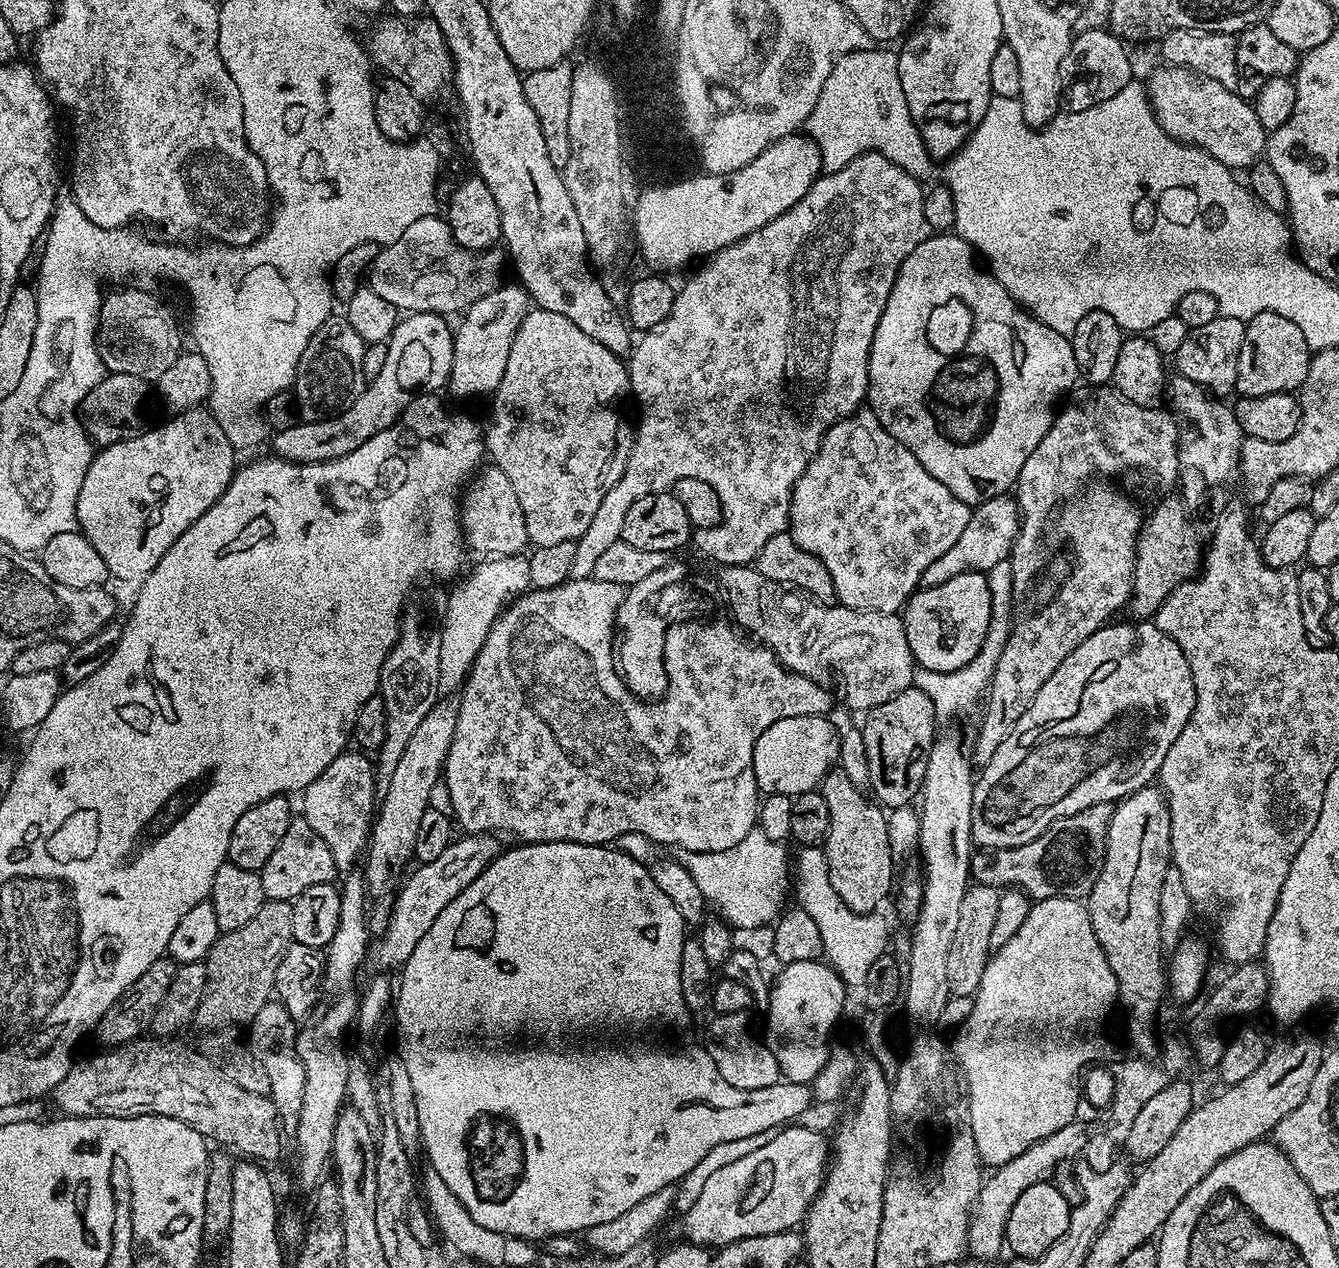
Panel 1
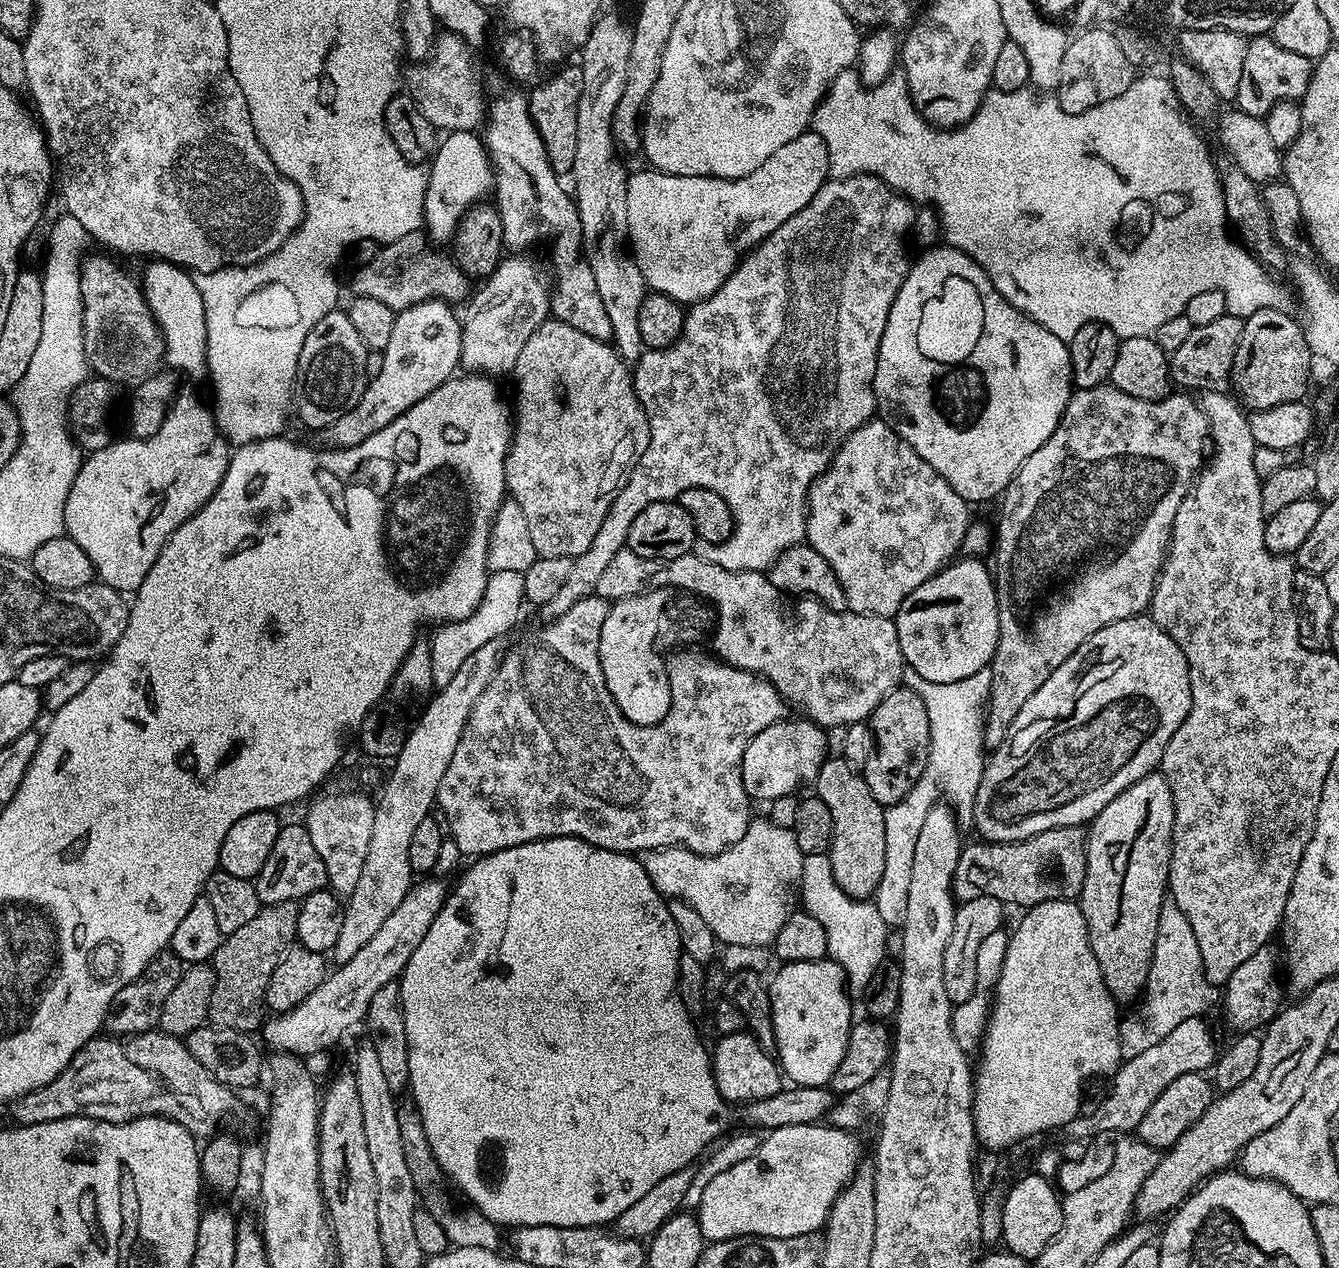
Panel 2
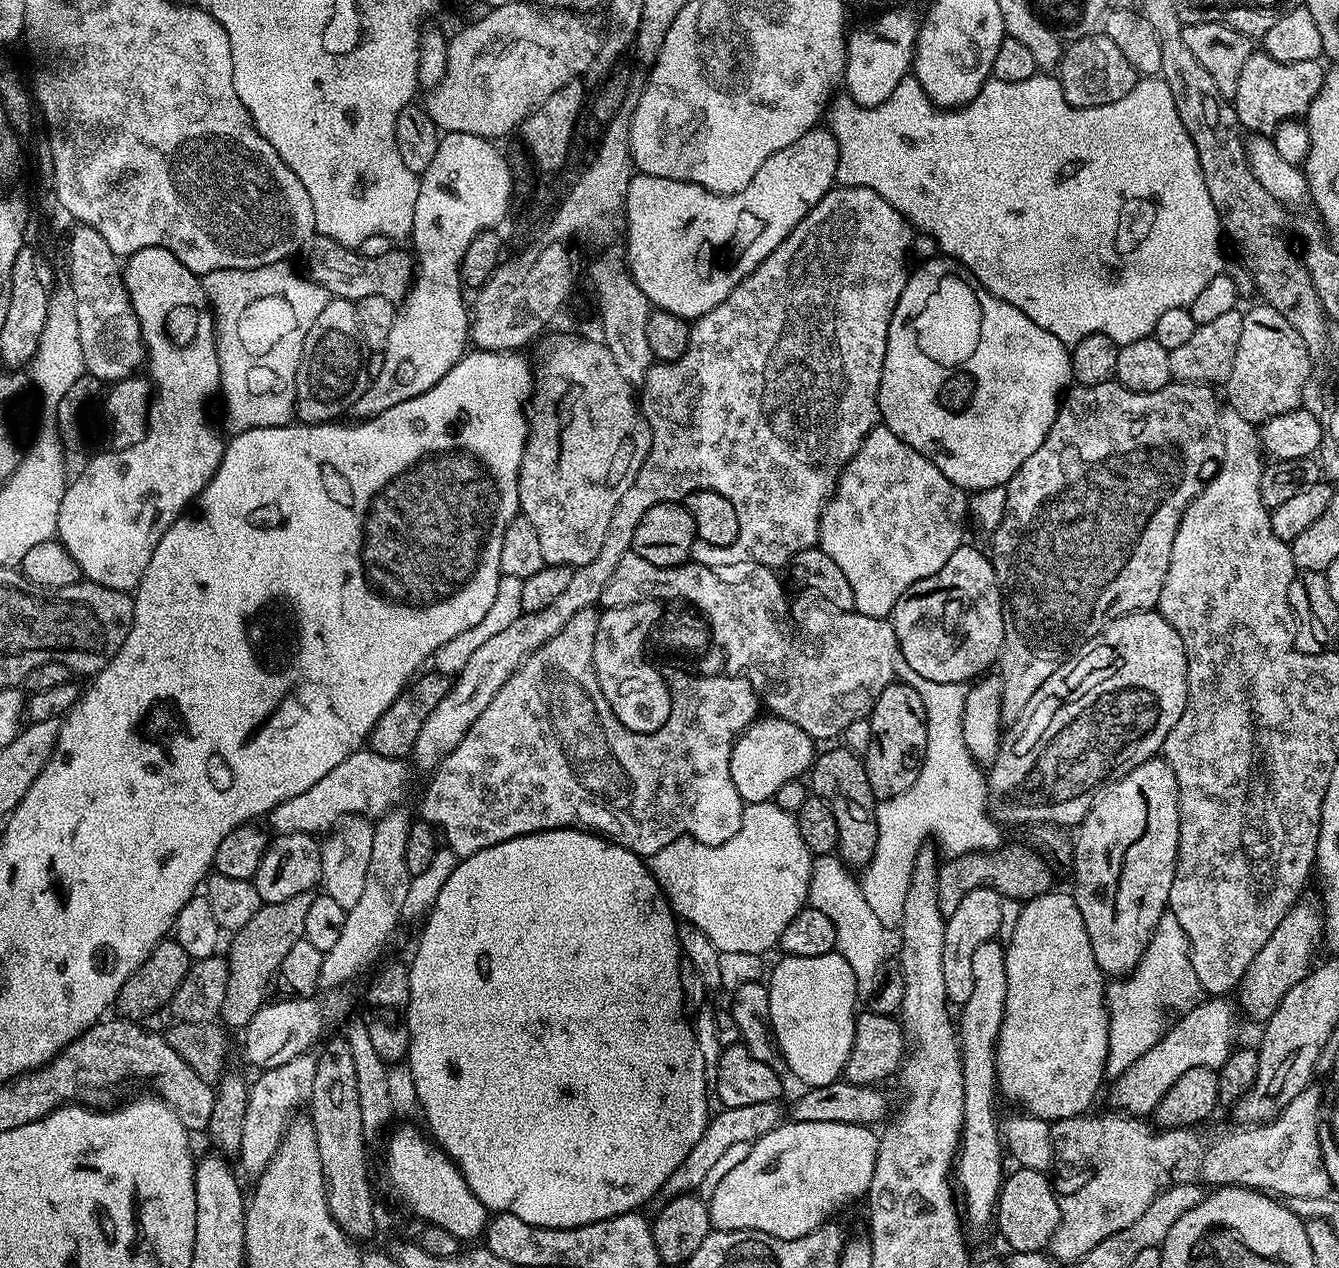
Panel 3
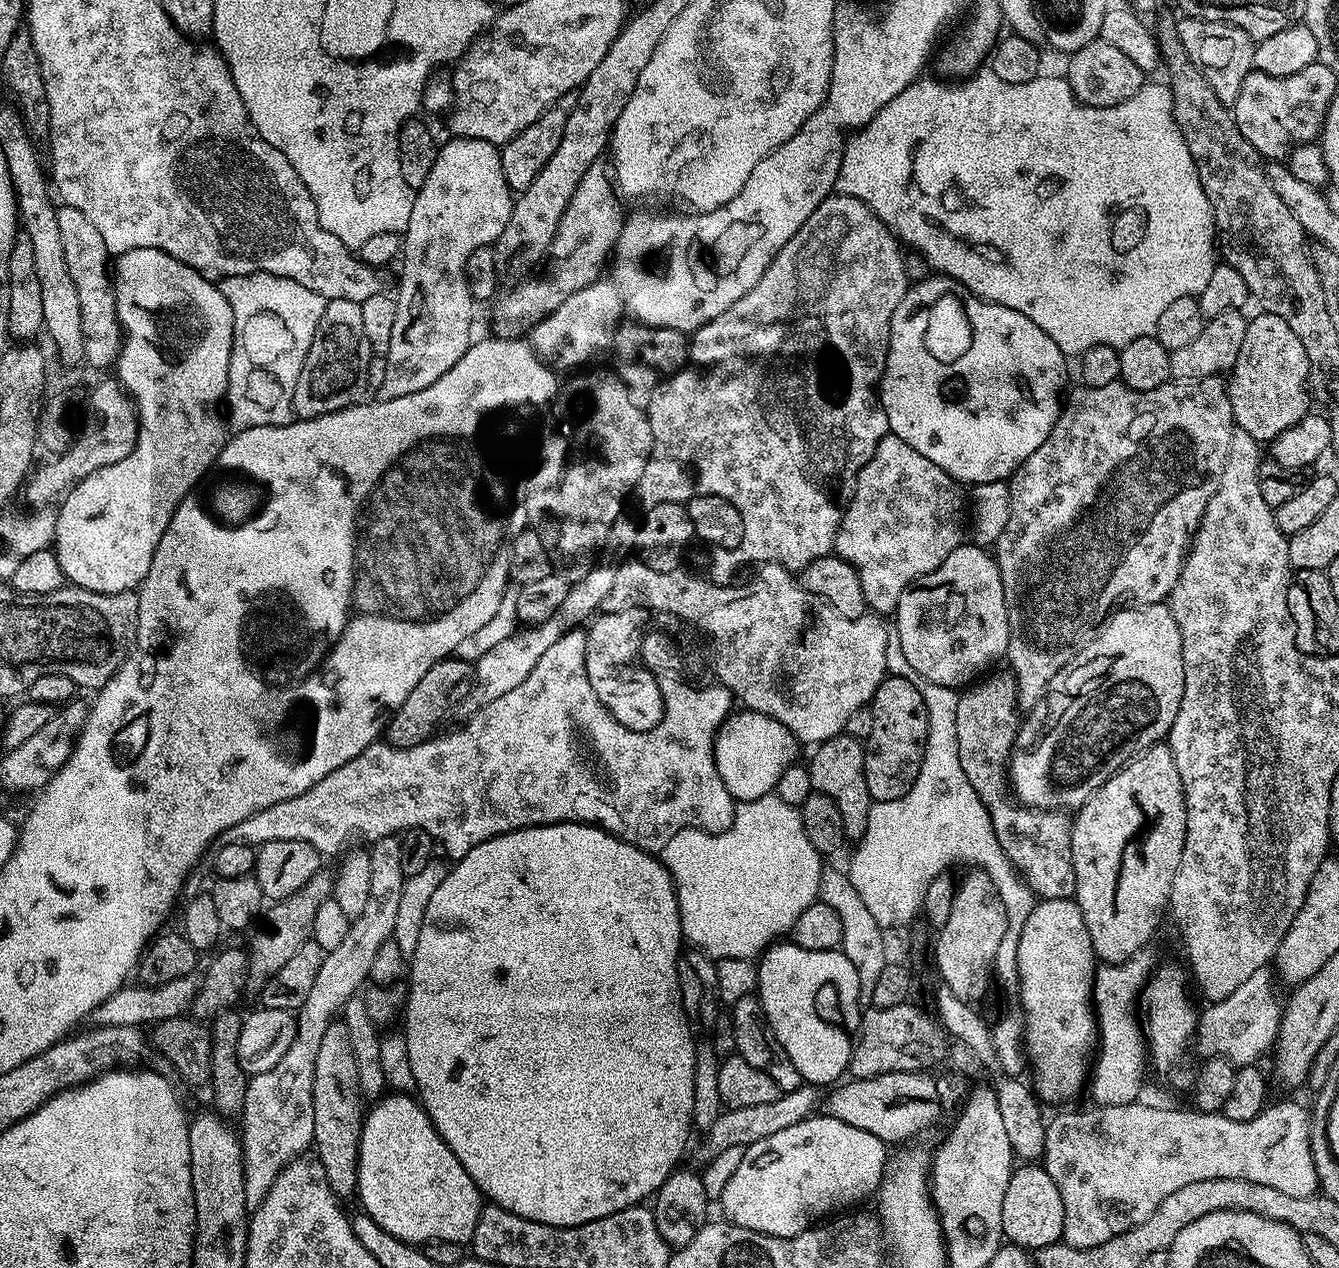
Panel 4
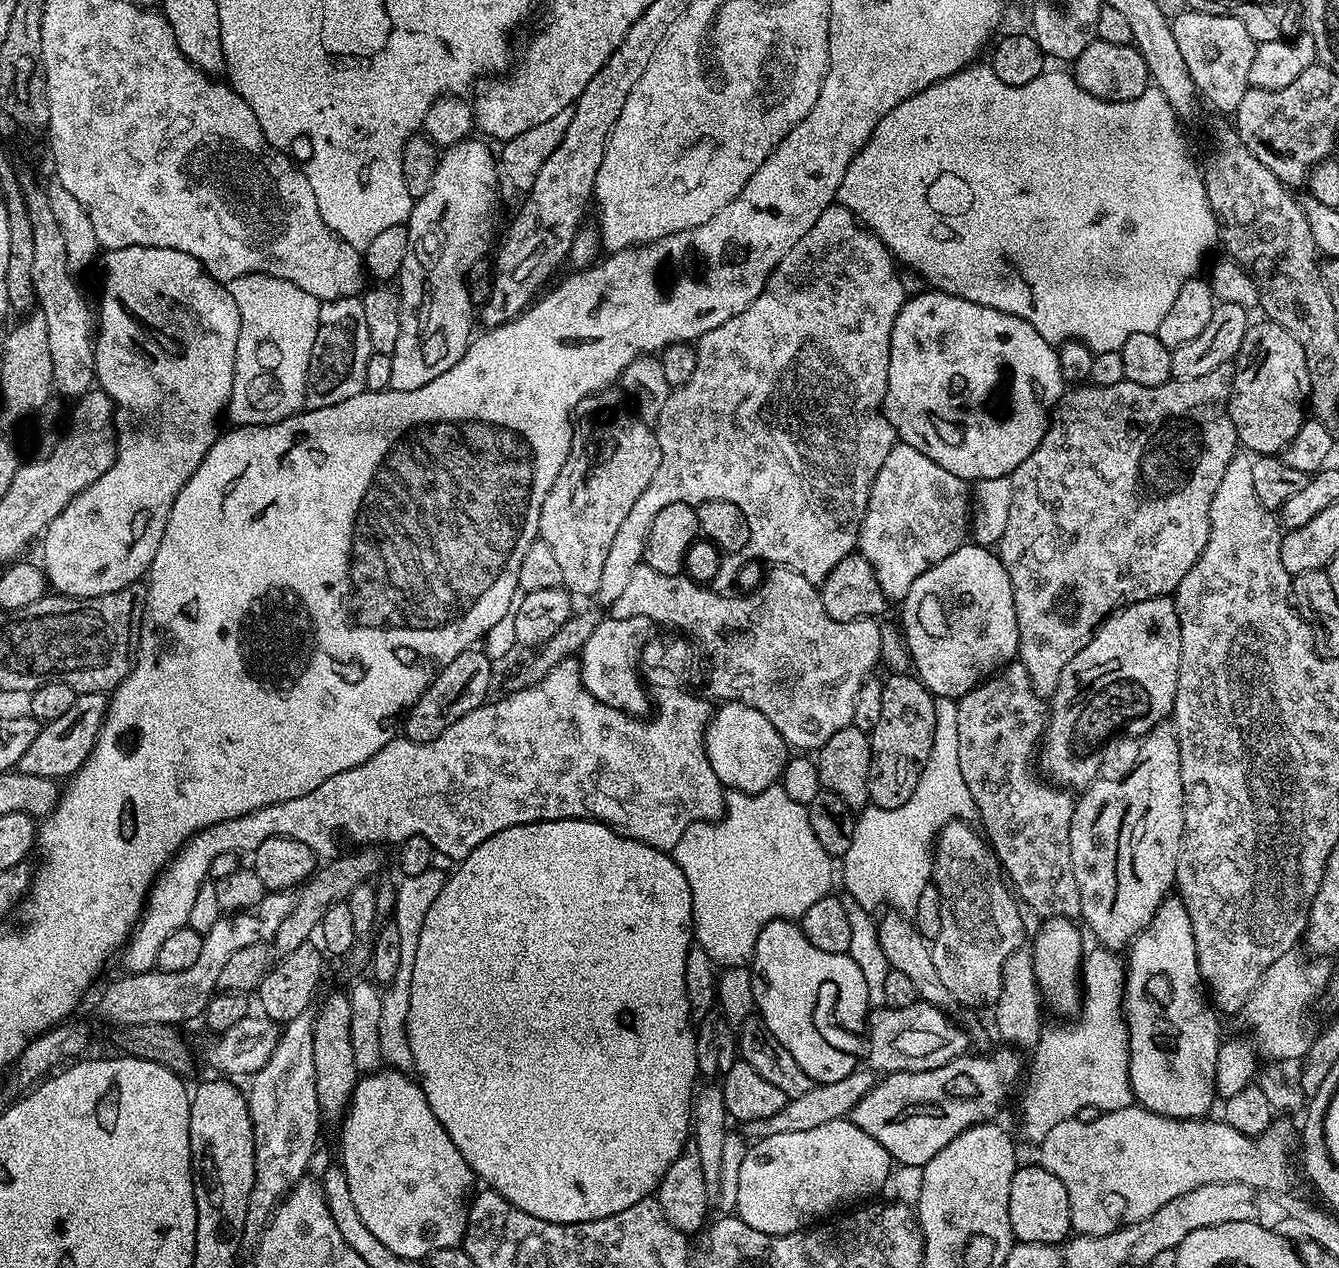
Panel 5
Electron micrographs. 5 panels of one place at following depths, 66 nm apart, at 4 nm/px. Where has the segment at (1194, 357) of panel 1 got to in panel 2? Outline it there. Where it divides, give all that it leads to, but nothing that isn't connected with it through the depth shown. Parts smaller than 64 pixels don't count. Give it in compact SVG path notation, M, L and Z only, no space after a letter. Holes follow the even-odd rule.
M1227 314L1222 318L1214 318L1214 322L1209 322L1207 326L1192 327L1185 344L1170 354L1168 374L1171 383L1196 394L1225 391L1232 378L1234 358L1238 354L1238 342L1242 338L1243 329L1241 317Z

